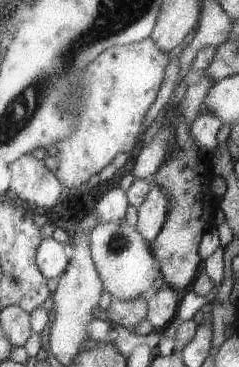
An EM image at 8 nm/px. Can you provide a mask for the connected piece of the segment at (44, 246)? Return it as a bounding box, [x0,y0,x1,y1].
[35,237,68,280]

